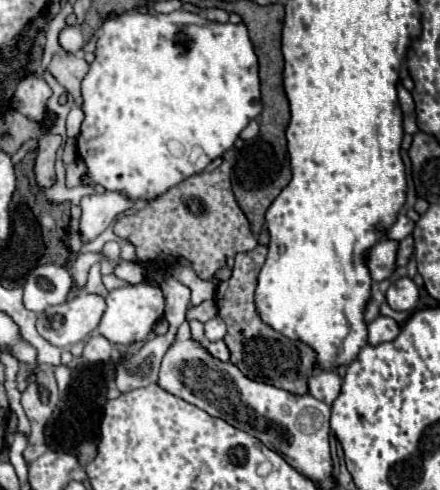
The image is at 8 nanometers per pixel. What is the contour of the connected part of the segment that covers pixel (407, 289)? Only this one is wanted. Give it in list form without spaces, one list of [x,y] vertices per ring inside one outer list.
[[[400,277],[386,291],[386,303],[394,311],[412,311],[418,301],[418,287],[410,277]]]

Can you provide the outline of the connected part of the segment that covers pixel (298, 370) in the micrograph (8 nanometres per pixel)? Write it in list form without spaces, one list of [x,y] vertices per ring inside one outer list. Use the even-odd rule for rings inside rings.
[[[258,245],[248,253],[238,253],[232,267],[232,277],[220,283],[216,289],[218,317],[228,325],[224,343],[230,349],[230,361],[236,363],[236,367],[240,367],[240,371],[250,379],[270,383],[296,395],[308,395],[308,379],[318,369],[316,351],[302,341],[288,339],[286,335],[274,331],[260,319],[256,309],[254,291],[258,285],[258,273],[266,261],[266,253],[268,249],[264,245]]]

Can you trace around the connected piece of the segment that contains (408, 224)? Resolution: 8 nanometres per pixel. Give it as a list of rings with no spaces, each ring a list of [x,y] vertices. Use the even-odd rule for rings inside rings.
[[[398,213],[398,217],[396,217],[394,225],[392,225],[390,229],[386,229],[386,231],[384,231],[384,239],[402,241],[404,237],[408,237],[408,235],[412,233],[412,229],[414,229],[412,221],[410,221],[410,219],[408,219],[404,213]]]

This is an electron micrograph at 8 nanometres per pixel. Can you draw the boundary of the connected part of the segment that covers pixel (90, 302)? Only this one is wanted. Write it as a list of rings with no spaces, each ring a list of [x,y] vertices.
[[[80,293],[78,297],[48,307],[44,315],[38,315],[38,333],[56,347],[72,347],[88,337],[100,323],[106,309],[102,295]]]

